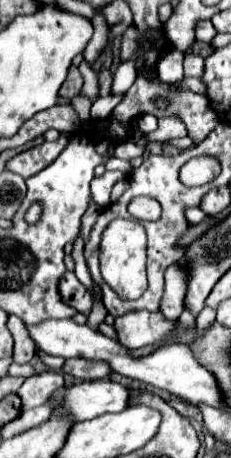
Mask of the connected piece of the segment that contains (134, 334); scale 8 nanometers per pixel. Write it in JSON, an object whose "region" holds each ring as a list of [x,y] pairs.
{"region":[[[147,311],[127,313],[115,319],[115,331],[119,343],[129,349],[161,343],[165,337],[173,335],[173,325],[175,321],[165,321],[161,313],[155,315]]]}

